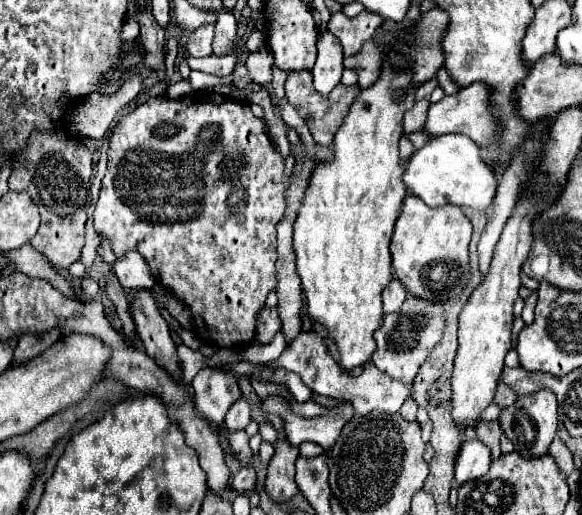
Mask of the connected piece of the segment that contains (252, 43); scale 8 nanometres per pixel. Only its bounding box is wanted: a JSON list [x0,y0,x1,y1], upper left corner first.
[247,29,266,53]

